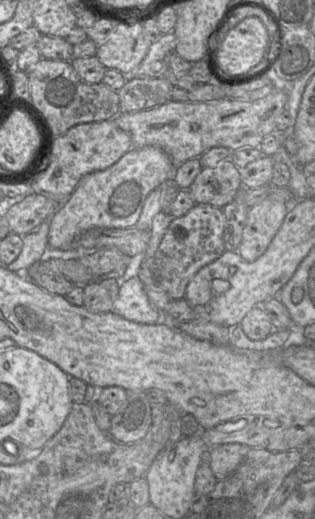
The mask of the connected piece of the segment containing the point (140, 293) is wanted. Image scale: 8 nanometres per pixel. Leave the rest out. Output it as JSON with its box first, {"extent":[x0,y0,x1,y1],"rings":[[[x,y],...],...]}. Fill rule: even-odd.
{"extent":[112,276,163,324],"rings":[[[137,276],[120,284],[112,311],[129,321],[142,324],[157,323],[163,312],[149,303],[145,287]]]}

